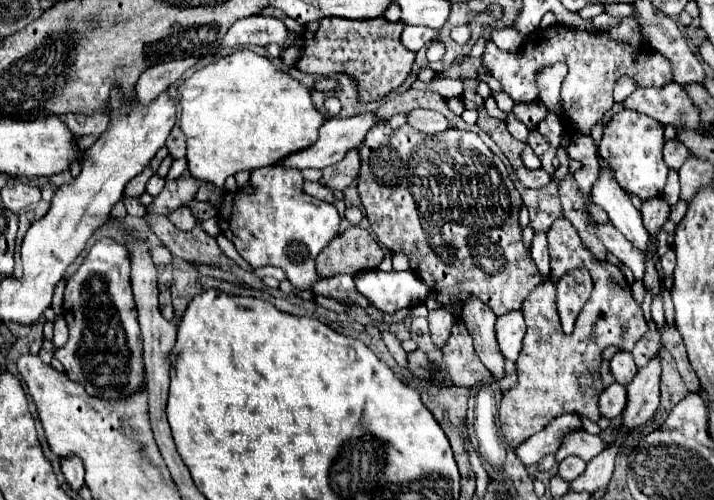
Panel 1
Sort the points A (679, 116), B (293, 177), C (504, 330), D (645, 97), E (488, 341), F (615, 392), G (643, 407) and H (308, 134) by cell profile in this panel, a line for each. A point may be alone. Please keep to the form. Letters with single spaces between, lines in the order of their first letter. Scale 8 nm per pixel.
A D
B
C
E
F
G
H

